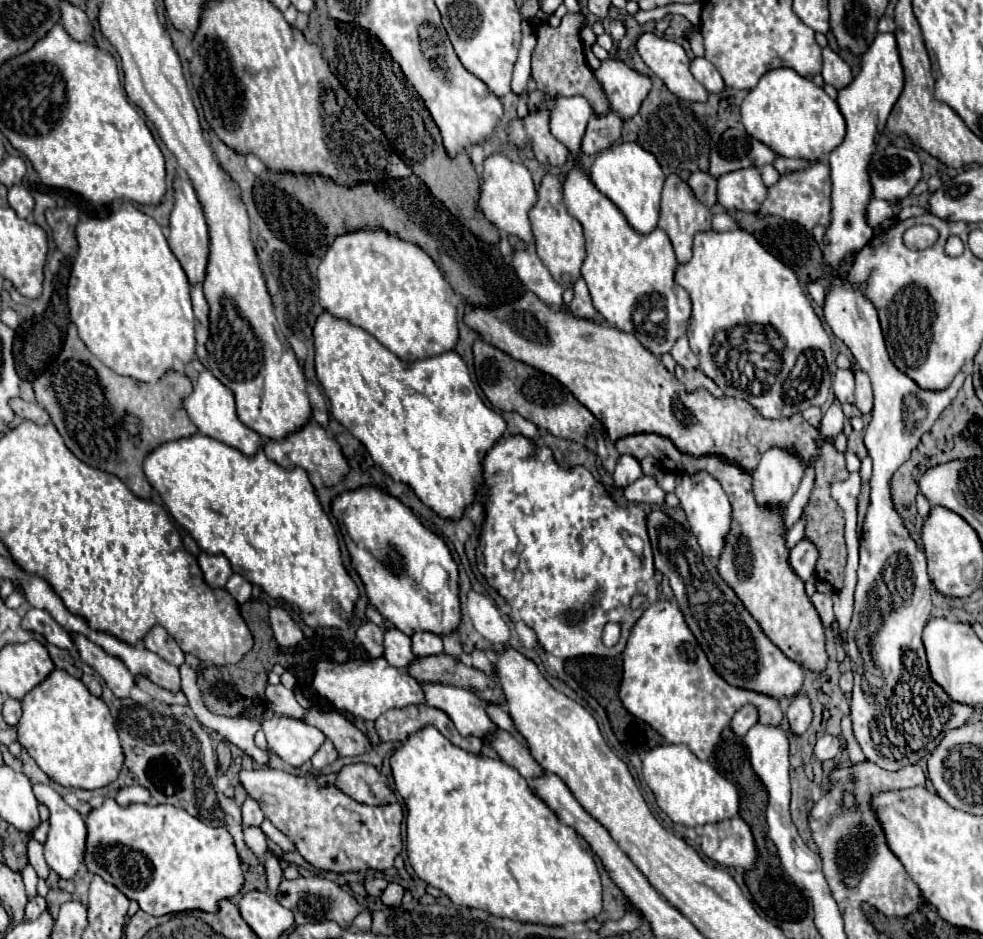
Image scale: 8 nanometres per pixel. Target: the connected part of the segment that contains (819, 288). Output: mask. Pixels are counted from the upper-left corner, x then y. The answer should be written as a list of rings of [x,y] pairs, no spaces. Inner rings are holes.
[[[812,281],[807,285],[807,291],[810,297],[821,307],[824,305],[826,288],[820,281]]]

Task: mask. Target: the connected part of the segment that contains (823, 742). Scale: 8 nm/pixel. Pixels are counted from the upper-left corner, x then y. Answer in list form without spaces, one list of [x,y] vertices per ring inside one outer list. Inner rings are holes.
[[[824,735],[824,737],[818,739],[816,745],[814,745],[814,755],[816,755],[816,759],[820,759],[820,761],[834,759],[834,757],[838,757],[838,753],[840,753],[840,741],[838,741],[838,737]]]

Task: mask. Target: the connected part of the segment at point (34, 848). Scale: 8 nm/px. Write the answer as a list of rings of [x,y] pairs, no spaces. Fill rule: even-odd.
[[[34,829],[28,831],[26,835],[28,835],[28,843],[26,843],[26,847],[28,847],[28,861],[30,861],[32,867],[36,869],[38,877],[46,879],[46,877],[48,877],[48,865],[46,865],[44,855],[42,855],[42,845],[34,839]]]

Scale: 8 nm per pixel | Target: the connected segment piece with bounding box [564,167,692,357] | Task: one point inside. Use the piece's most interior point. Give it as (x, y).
(630, 276)

